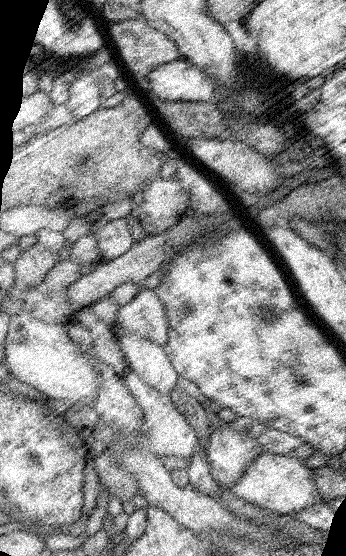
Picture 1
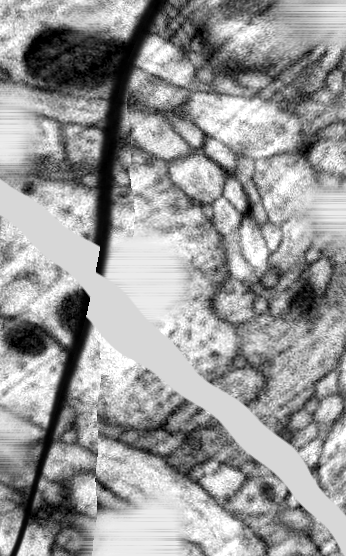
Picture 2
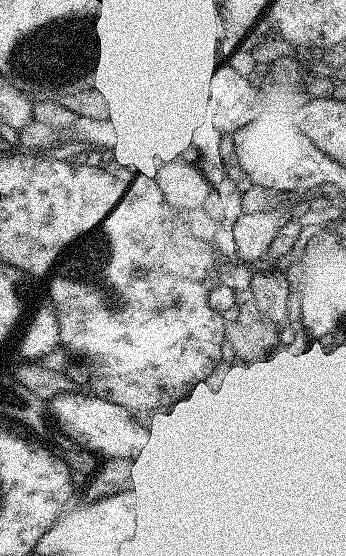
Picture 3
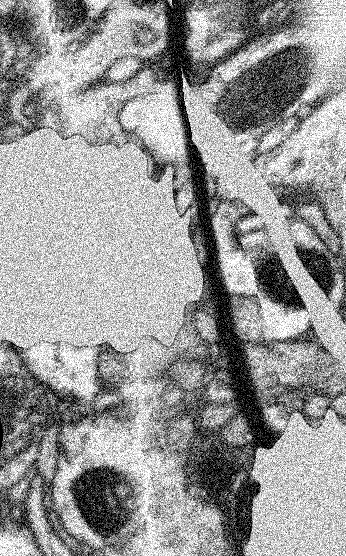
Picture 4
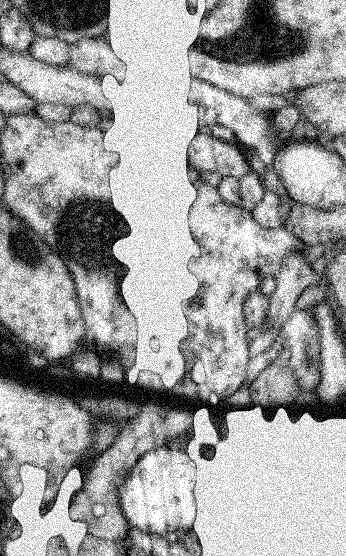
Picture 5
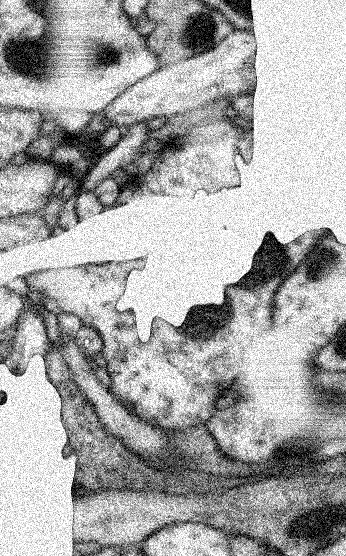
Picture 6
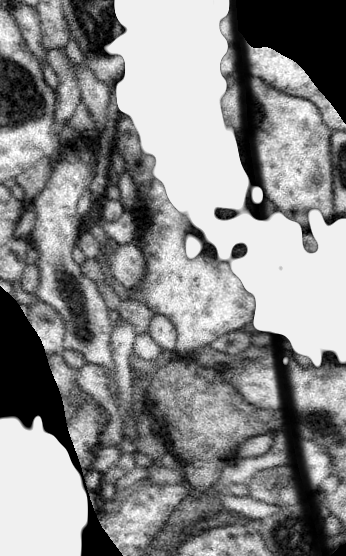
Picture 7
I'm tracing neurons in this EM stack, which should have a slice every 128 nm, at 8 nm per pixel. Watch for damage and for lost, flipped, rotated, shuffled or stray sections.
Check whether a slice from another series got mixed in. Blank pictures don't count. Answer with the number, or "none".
4

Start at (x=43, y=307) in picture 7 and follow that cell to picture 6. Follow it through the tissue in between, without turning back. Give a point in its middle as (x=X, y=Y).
(x=0, y=308)

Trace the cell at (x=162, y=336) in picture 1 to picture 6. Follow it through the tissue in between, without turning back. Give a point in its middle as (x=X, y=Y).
(x=129, y=144)

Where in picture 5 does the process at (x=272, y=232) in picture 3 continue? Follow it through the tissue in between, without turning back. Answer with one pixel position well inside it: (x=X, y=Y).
(x=296, y=274)

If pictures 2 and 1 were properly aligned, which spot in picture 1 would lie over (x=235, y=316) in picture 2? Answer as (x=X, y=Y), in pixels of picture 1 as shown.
(x=154, y=189)

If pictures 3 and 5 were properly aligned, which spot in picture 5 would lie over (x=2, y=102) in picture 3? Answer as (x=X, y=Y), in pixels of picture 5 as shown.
(x=11, y=43)

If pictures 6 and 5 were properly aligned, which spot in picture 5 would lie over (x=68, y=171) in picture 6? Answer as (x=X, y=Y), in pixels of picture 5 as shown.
(x=269, y=161)

